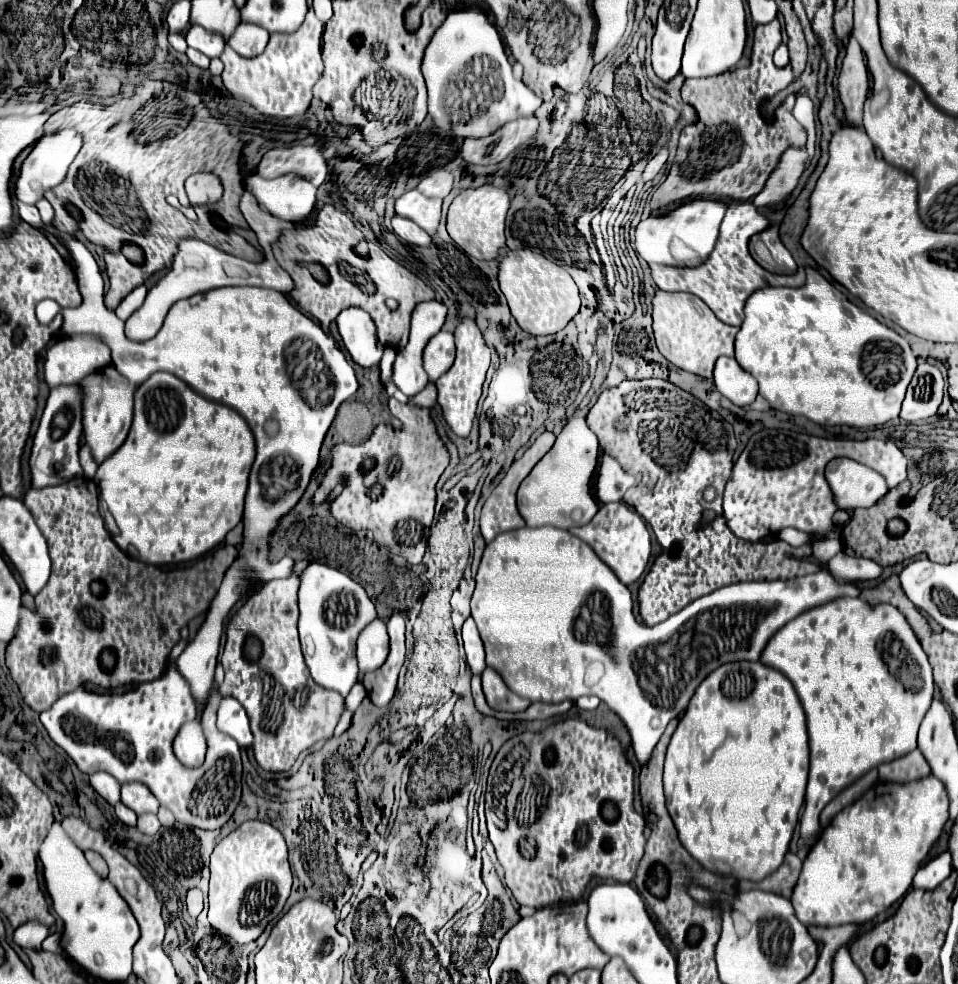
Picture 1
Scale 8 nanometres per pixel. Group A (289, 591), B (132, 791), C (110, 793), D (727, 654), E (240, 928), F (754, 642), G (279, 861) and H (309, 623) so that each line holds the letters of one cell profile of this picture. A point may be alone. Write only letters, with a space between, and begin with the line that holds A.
A
B
C
D F
E G
H

